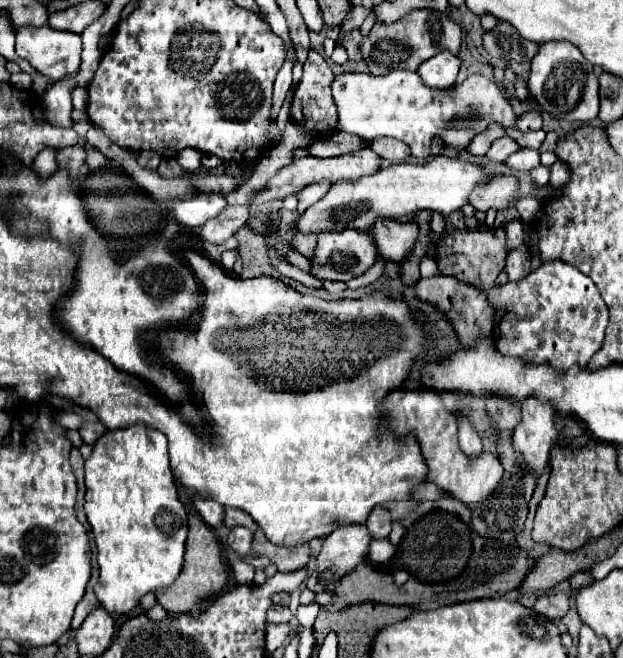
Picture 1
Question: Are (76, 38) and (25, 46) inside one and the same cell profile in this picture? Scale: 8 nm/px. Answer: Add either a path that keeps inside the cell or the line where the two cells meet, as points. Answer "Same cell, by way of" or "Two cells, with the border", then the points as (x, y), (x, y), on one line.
Same cell, by way of (50, 38)

